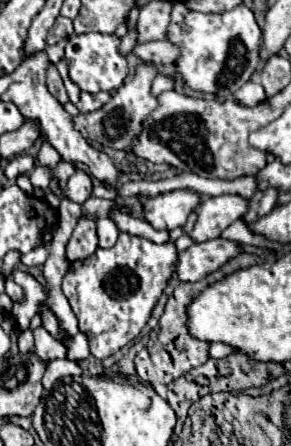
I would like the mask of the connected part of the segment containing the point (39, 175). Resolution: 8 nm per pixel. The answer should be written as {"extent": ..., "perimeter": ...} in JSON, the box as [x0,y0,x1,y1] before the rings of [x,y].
{"extent":[29,165,49,191],"perimeter":[[[37,165],[37,167],[35,167],[35,171],[29,175],[29,179],[31,179],[31,185],[33,185],[33,187],[43,189],[43,191],[47,191],[47,189],[49,189],[49,171],[47,171],[45,167]]]}

